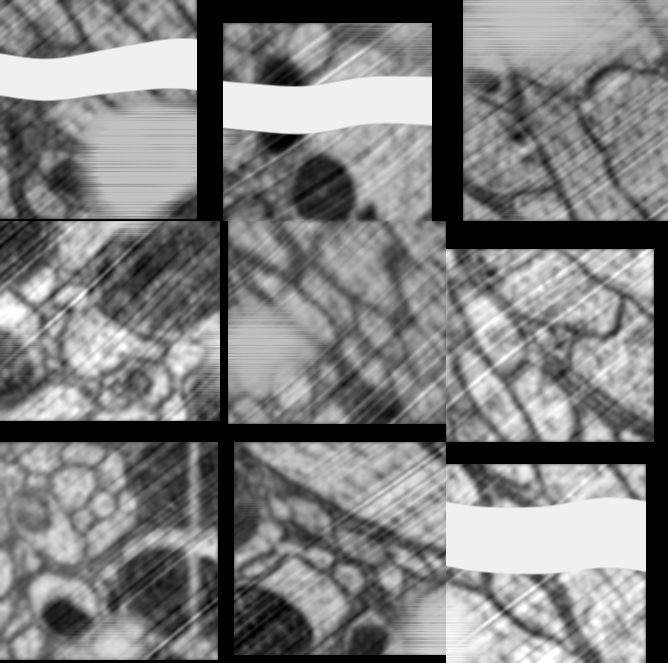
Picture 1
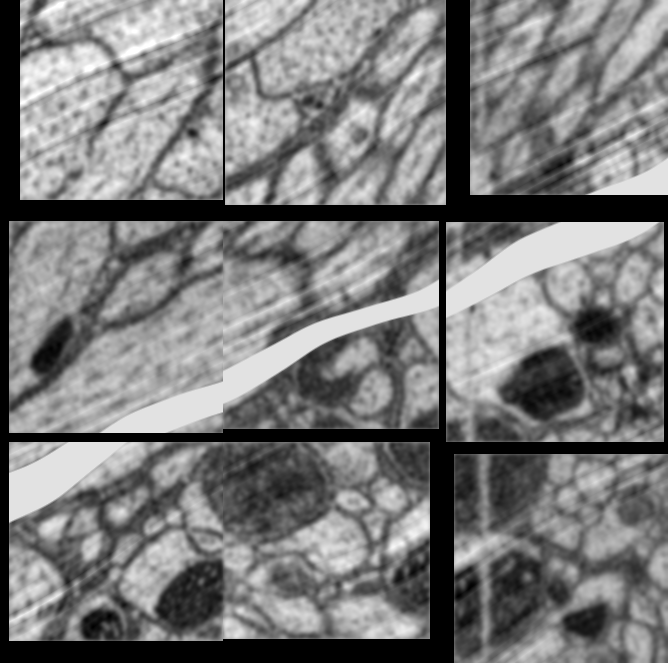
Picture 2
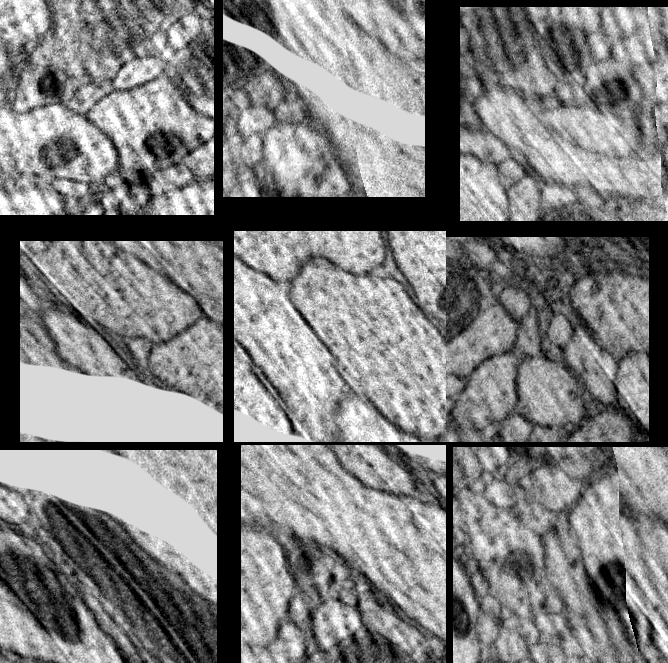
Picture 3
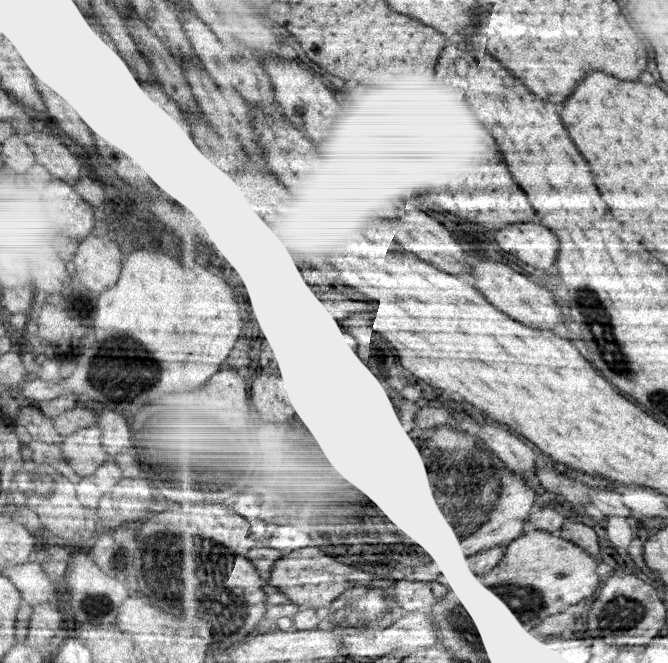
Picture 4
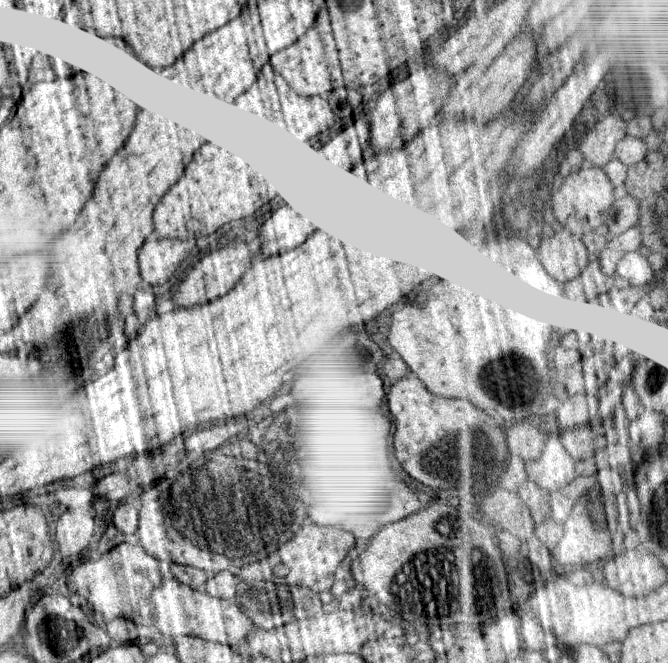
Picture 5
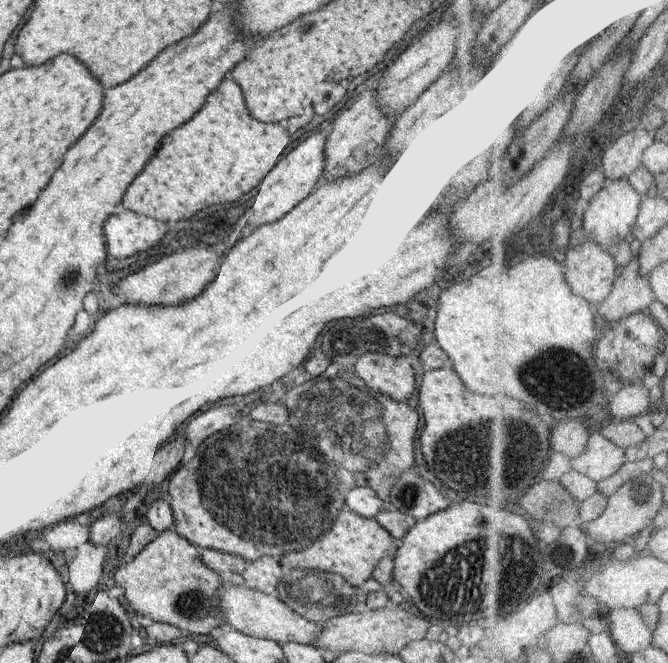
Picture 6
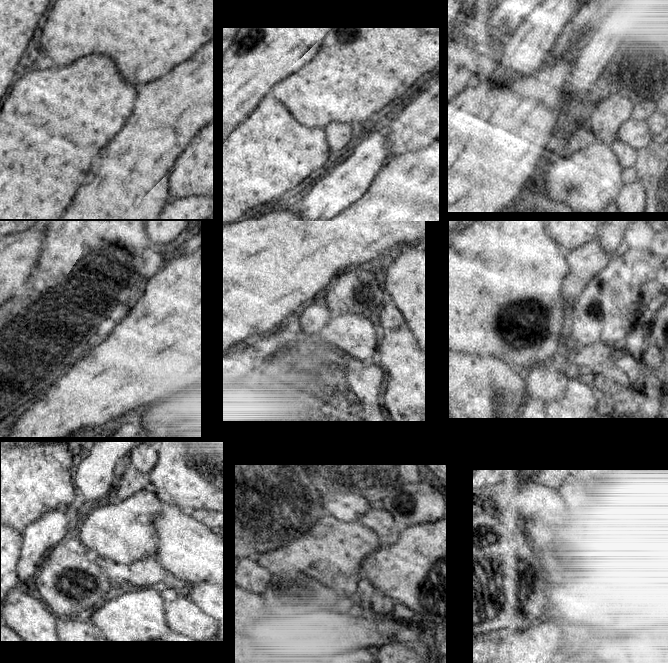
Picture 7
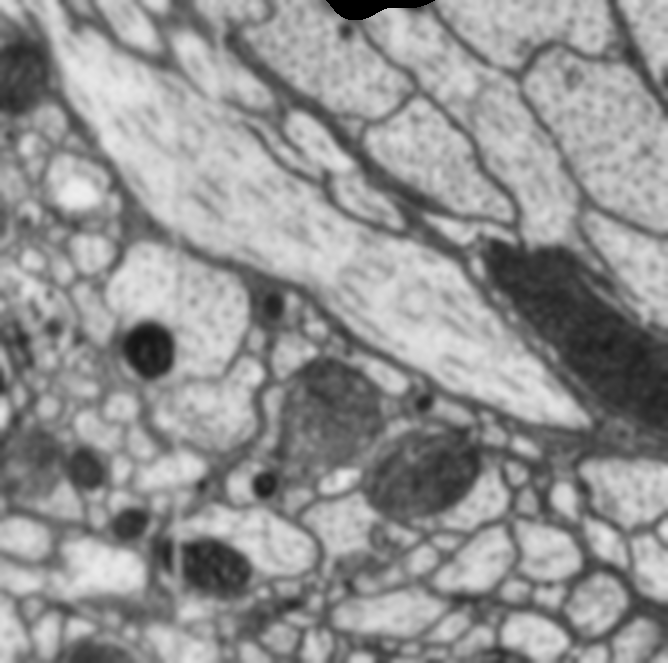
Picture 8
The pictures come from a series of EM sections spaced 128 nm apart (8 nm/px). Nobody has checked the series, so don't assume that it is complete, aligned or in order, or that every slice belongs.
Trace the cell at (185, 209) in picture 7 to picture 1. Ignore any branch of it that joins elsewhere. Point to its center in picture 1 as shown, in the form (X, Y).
(546, 211)

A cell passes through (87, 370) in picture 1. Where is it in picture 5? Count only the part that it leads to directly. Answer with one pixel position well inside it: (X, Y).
(314, 553)

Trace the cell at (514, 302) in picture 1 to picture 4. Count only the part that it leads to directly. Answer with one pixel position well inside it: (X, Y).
(344, 29)

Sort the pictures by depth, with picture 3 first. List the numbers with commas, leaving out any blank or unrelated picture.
3, 8, 7, 5, 6, 4, 2, 1

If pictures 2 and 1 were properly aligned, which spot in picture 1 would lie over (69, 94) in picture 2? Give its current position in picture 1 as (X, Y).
(622, 111)

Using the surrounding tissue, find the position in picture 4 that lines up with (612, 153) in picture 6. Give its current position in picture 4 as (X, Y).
(66, 152)

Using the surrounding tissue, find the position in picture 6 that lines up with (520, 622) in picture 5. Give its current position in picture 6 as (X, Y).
(548, 600)

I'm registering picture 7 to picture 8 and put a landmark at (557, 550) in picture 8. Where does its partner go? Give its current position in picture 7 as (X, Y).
(102, 524)

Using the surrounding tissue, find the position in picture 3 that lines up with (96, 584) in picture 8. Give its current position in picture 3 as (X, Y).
(566, 154)

